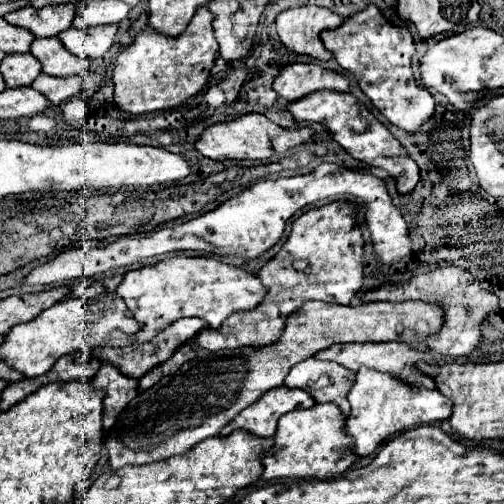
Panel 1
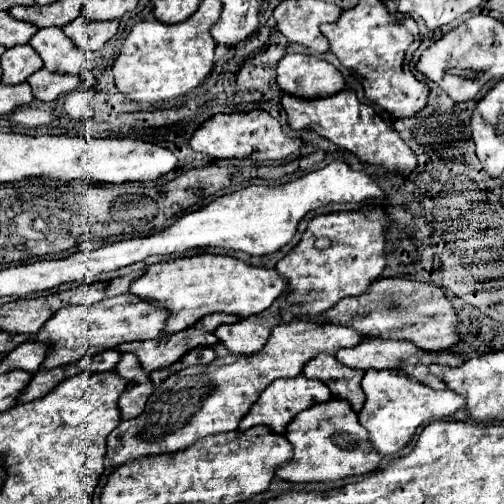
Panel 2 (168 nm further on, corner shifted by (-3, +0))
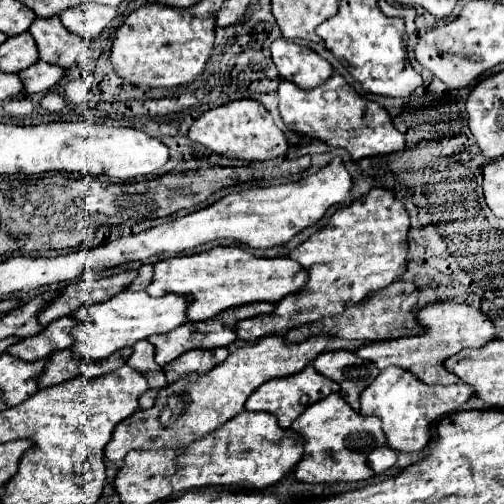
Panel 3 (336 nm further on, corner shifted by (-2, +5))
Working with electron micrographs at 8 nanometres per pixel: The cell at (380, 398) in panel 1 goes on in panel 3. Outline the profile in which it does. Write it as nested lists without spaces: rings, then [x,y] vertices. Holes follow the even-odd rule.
[[[387,367],[381,375],[361,393],[361,413],[377,415],[383,423],[387,443],[395,451],[421,451],[431,439],[431,427],[447,413],[455,413],[473,395],[473,387],[467,383],[457,385],[425,385],[411,371],[401,367]]]

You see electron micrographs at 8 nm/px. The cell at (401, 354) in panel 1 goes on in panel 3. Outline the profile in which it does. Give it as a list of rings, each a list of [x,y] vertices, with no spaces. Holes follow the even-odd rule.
[[[443,301],[427,303],[423,307],[423,311],[427,313],[427,315],[423,315],[423,321],[427,319],[427,323],[423,323],[423,327],[425,327],[423,335],[417,335],[417,337],[399,337],[395,341],[369,343],[369,345],[361,347],[357,351],[357,355],[361,359],[373,361],[379,369],[385,369],[389,365],[399,365],[399,367],[411,371],[413,375],[417,375],[417,379],[421,379],[427,385],[453,385],[453,383],[459,383],[459,379],[455,379],[455,375],[451,375],[443,367],[443,363],[451,355],[459,353],[461,349],[481,347],[487,341],[495,339],[497,337],[495,325],[491,323],[491,319],[483,311],[473,309],[471,305],[465,305],[465,303],[455,303],[455,301],[449,301],[449,303],[443,303]],[[443,305],[445,305],[445,311],[447,311],[447,305],[449,305],[449,315],[447,317],[441,317],[437,313],[433,315],[433,311],[437,311],[437,309],[439,309],[439,313],[443,313]]]

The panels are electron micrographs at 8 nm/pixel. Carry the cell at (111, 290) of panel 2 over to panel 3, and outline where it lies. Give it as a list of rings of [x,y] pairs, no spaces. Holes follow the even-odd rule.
[[[141,265],[137,279],[129,285],[129,289],[133,289],[133,291],[145,291],[151,281],[153,281],[153,265]]]

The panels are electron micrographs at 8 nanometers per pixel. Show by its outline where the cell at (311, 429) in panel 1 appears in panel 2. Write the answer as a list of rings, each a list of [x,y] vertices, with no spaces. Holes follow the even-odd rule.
[[[330,400],[300,412],[288,424],[284,436],[292,444],[294,456],[276,470],[276,476],[288,482],[334,482],[346,476],[372,472],[382,460],[368,444],[368,432],[360,426],[356,412],[344,400]]]

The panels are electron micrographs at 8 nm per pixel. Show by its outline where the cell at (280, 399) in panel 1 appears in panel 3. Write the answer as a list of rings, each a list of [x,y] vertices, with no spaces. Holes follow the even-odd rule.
[[[307,365],[301,373],[297,375],[289,375],[289,377],[275,378],[267,383],[263,383],[245,403],[245,409],[249,411],[267,411],[271,415],[275,415],[279,419],[279,425],[283,429],[289,429],[291,423],[295,421],[295,417],[299,417],[307,407],[311,407],[313,403],[321,401],[323,397],[331,395],[331,393],[339,393],[339,383],[323,377],[321,373],[315,371],[313,365]]]

